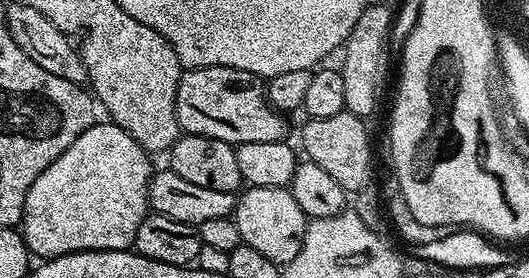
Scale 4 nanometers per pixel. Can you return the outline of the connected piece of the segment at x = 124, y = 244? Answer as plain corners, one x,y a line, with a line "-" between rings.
109,120
89,126
28,188
20,233
26,248
35,259
59,258
85,250
128,250
133,247
136,232
146,219
150,201
151,155
124,128

